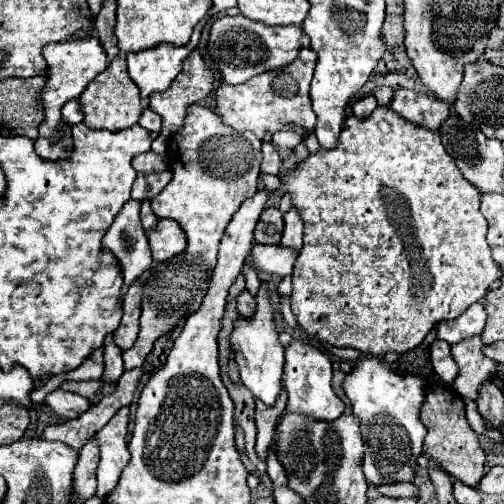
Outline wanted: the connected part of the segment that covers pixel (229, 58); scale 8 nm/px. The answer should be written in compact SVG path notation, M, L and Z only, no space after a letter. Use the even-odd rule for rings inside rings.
M222 15L212 25L208 53L216 61L222 73L222 81L230 85L238 85L238 83L246 83L248 79L264 71L274 71L274 69L294 63L302 49L302 37L304 37L302 27L296 27L296 25L294 27L266 27L242 15L236 15L236 17Z

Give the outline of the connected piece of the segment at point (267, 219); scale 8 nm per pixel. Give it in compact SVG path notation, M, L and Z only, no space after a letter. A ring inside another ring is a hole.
M266 207L260 215L260 221L254 229L254 237L256 243L272 243L276 245L282 237L282 229L284 229L284 219L280 209L276 207Z

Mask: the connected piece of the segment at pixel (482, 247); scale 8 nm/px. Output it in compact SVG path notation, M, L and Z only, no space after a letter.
M376 107L368 119L348 117L340 133L338 147L330 151L320 149L316 155L310 155L304 163L288 171L284 191L292 195L292 207L298 209L304 221L304 245L294 263L294 273L292 273L294 291L290 297L290 305L298 325L308 335L316 337L320 343L328 343L334 347L352 347L372 357L384 357L390 351L402 355L418 347L424 341L424 337L430 333L432 325L444 319L458 317L460 313L464 313L464 309L468 309L472 303L482 299L488 285L502 275L484 239L486 219L480 213L480 193L474 189L474 185L470 185L470 181L462 177L460 169L454 165L454 159L444 151L438 131L418 129L416 125L410 125L402 117L398 117L390 107Z

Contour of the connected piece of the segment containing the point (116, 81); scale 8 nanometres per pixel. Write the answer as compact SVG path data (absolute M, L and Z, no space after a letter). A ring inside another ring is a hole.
M124 53L112 59L112 63L106 67L104 73L100 73L78 97L80 107L84 111L84 125L90 129L108 129L108 131L120 131L126 127L132 127L138 123L142 111L144 111L144 101L140 97L140 89L136 83L130 79L126 71L126 57Z

